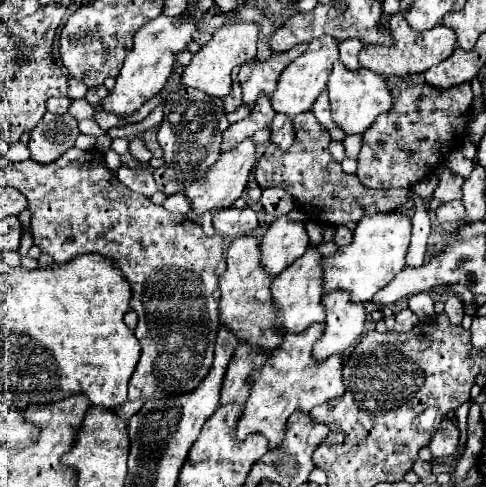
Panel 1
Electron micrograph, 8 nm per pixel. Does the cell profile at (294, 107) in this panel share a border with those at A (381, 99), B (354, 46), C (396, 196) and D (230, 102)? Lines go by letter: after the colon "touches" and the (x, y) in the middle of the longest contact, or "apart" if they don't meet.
A: touches (330, 73)
B: touches (337, 50)
C: touches (301, 113)
D: apart

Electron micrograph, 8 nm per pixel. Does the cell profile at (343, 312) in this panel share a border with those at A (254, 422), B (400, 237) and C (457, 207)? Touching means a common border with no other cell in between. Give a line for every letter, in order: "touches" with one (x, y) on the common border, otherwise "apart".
A: touches (328, 357)
B: touches (347, 293)
C: apart

